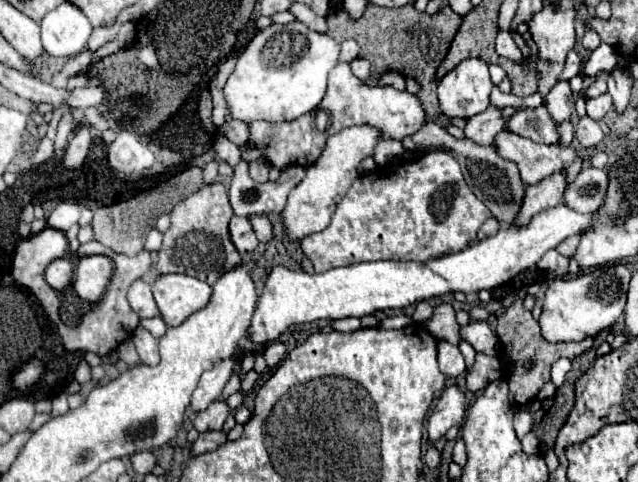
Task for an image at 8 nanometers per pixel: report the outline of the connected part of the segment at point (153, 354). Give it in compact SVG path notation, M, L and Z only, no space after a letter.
M139 326L133 336L131 336L137 352L139 352L139 358L143 364L149 364L149 366L157 366L159 364L159 340L155 336L151 336L143 326Z

